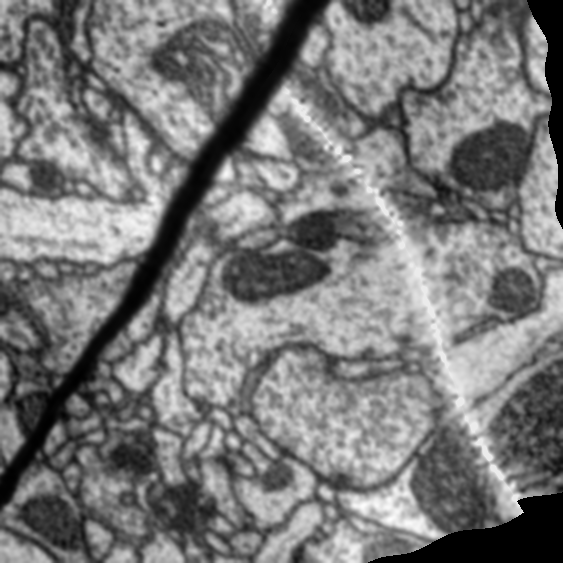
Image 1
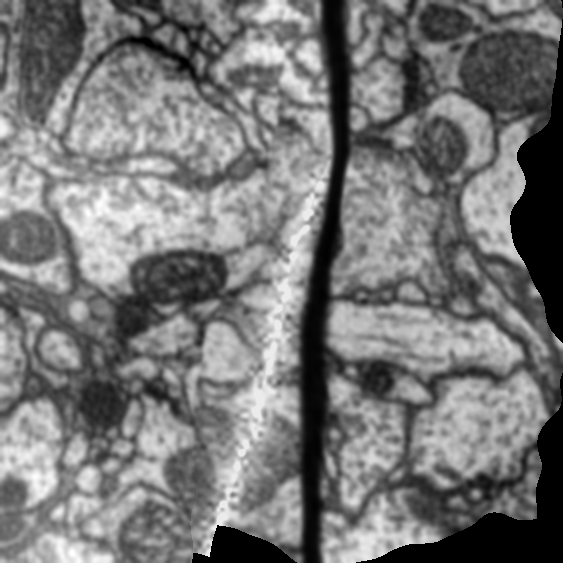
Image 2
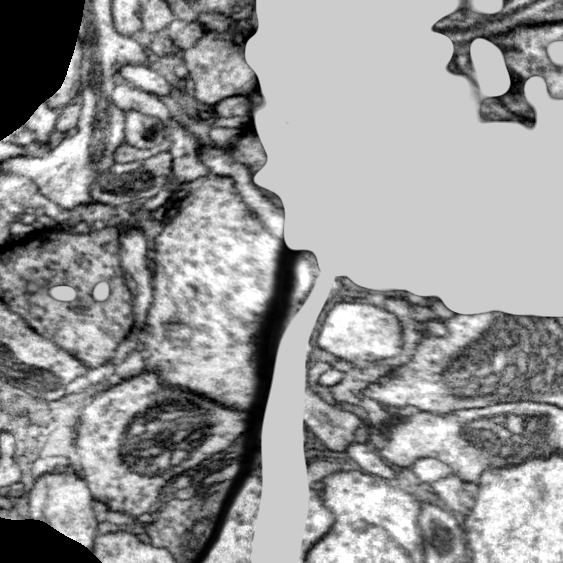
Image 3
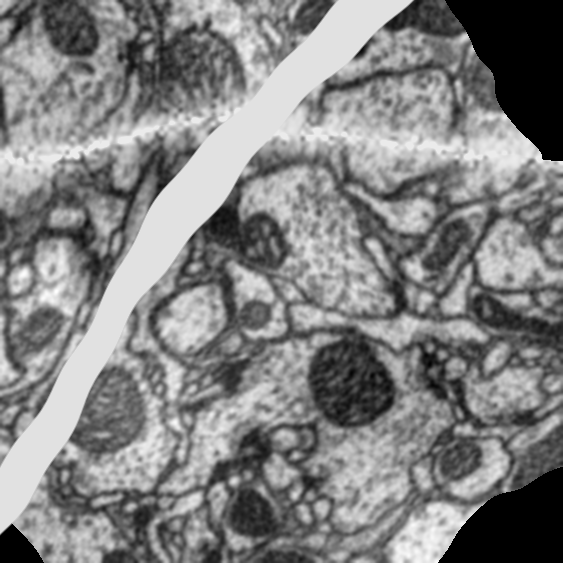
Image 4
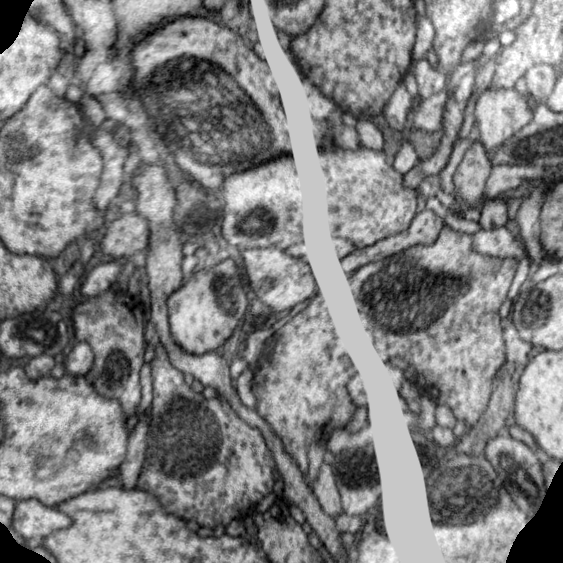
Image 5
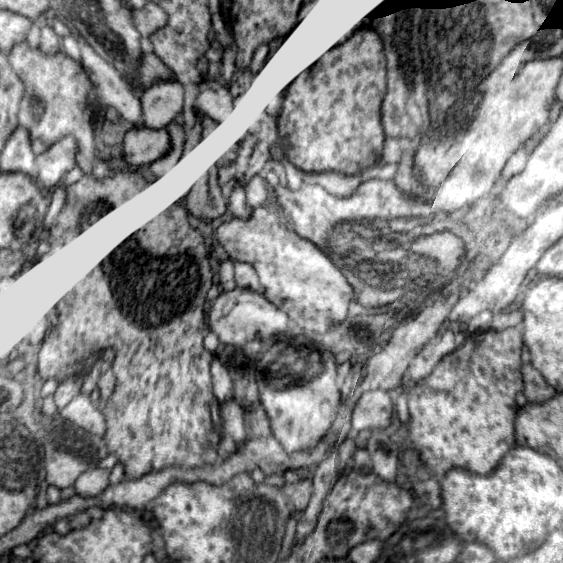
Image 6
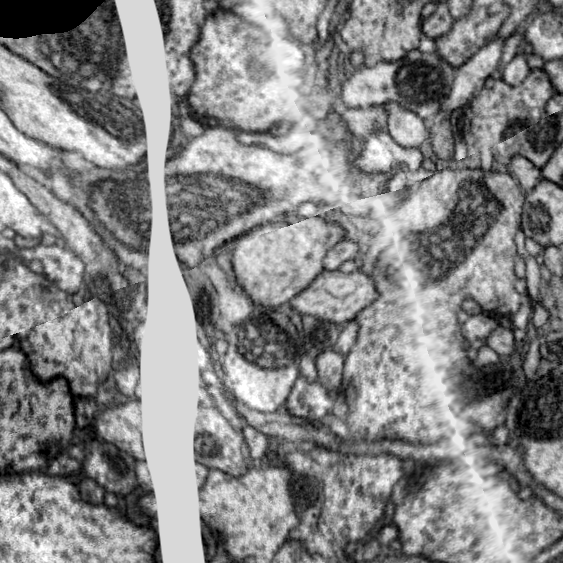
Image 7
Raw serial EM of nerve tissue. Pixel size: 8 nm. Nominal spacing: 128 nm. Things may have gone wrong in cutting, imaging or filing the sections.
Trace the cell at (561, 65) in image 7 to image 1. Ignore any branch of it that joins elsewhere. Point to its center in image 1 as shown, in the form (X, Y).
(99, 538)

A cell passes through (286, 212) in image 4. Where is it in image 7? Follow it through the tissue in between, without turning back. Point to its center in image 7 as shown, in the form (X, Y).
(279, 262)

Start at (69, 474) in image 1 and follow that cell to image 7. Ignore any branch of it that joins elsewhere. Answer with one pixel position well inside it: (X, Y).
(516, 72)

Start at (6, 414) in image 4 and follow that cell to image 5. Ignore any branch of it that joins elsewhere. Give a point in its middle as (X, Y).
(137, 444)

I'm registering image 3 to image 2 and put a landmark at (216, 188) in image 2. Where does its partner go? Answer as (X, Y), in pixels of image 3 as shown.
(170, 269)

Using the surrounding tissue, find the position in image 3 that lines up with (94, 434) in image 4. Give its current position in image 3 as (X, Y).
(549, 348)

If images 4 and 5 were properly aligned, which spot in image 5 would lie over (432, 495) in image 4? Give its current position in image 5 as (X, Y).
(530, 353)

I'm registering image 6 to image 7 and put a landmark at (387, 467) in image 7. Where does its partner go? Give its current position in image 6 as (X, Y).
(171, 502)

